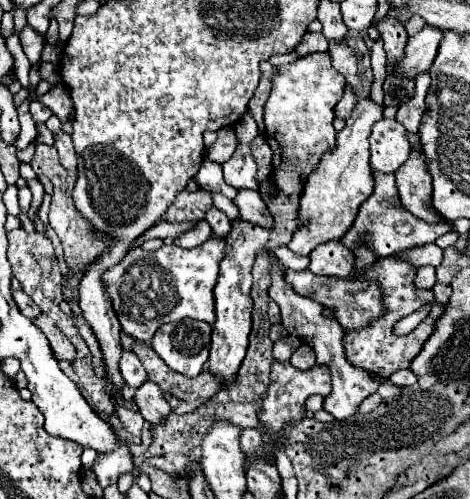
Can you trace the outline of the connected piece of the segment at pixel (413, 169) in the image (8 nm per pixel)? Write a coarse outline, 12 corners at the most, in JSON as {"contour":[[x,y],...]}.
{"contour":[[424,154],[396,170],[402,206],[428,224],[444,220],[432,208]]}

